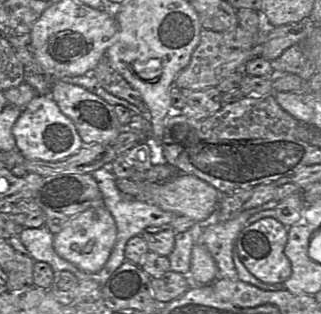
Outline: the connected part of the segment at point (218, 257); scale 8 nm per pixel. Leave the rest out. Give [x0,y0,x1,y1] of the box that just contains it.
[199,209,252,280]

